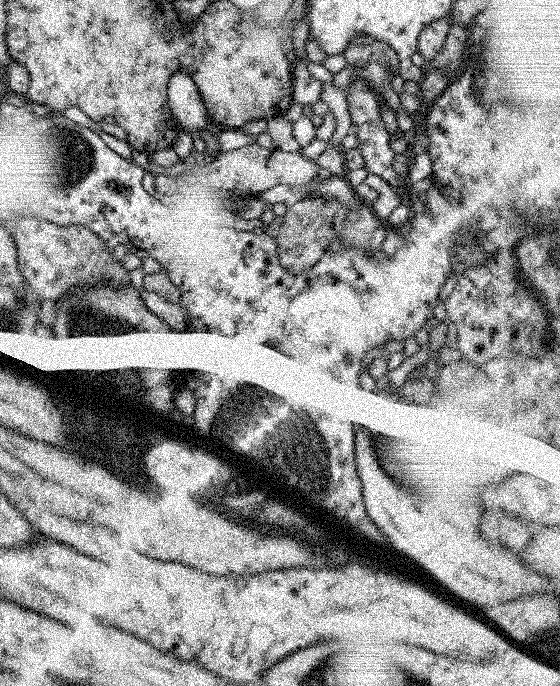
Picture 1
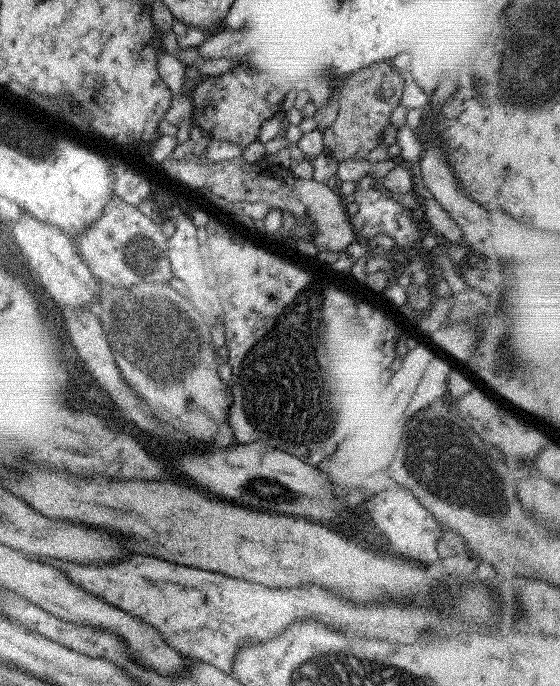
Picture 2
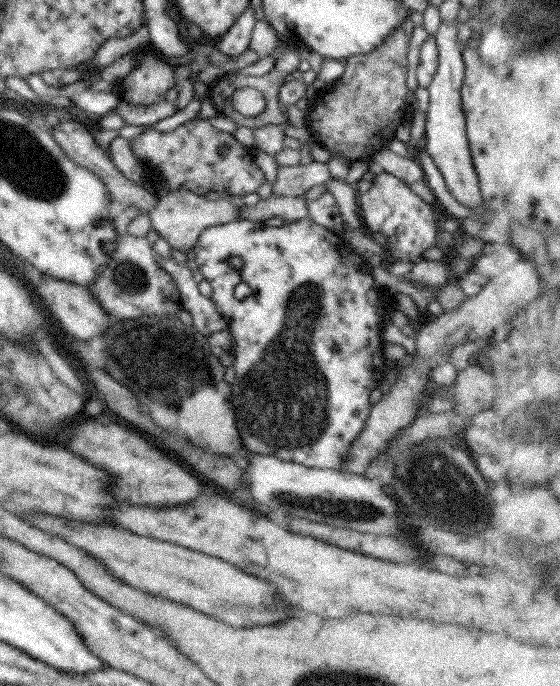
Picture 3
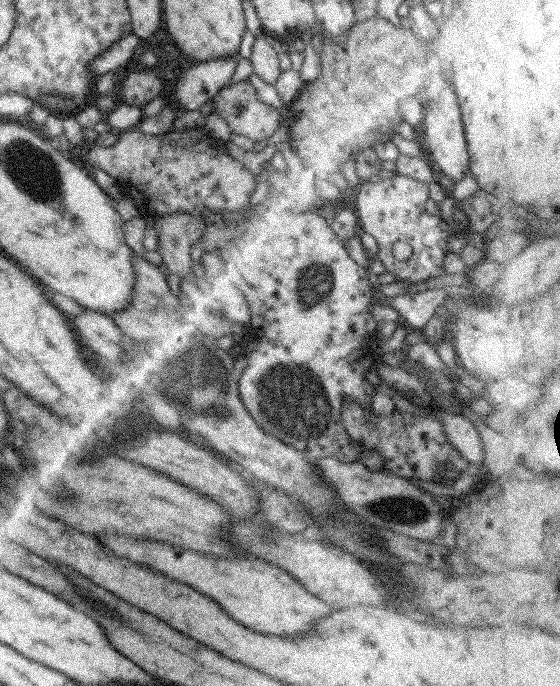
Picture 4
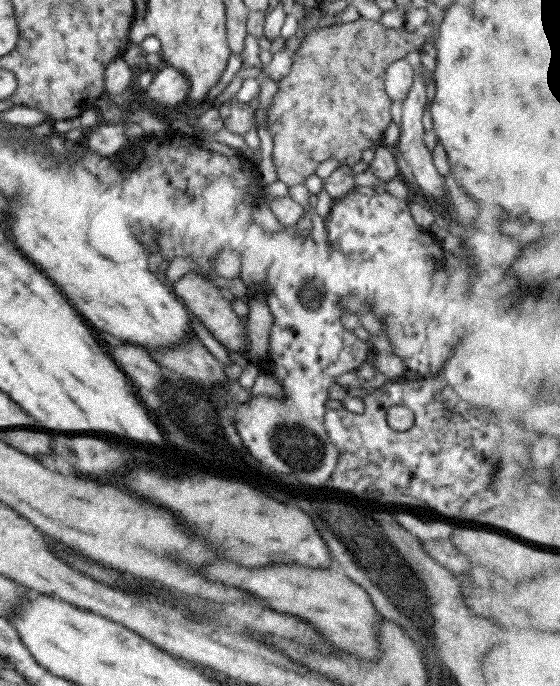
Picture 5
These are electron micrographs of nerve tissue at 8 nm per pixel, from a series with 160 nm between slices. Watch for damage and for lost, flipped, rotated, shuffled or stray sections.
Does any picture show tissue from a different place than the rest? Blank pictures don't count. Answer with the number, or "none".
none

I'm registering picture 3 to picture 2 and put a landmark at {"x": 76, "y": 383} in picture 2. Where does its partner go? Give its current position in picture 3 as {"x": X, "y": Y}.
{"x": 71, "y": 391}

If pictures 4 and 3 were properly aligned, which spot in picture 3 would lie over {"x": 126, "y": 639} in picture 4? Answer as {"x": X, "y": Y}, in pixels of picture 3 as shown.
{"x": 120, "y": 645}

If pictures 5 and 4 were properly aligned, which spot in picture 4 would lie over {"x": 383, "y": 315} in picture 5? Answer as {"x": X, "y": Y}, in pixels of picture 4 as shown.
{"x": 382, "y": 296}

